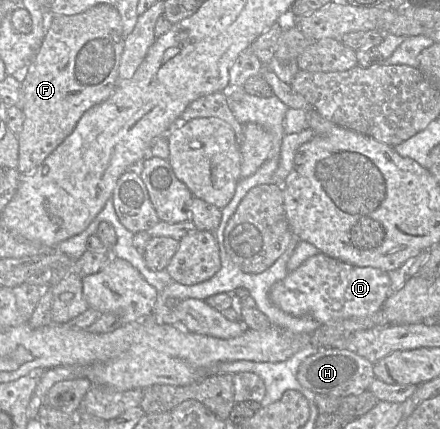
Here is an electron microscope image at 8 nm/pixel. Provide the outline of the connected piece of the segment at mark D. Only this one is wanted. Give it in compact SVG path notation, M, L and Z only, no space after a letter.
M320 252L273 284L268 297L273 305L285 313L309 316L322 325L339 319L371 315L382 309L390 294L388 272L352 265Z

